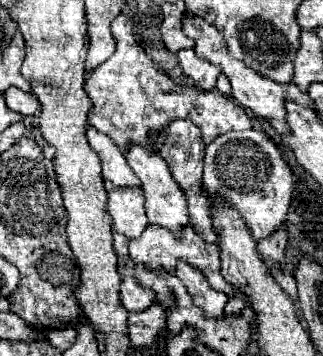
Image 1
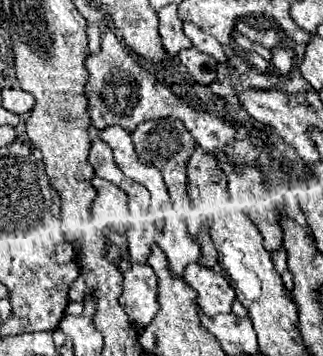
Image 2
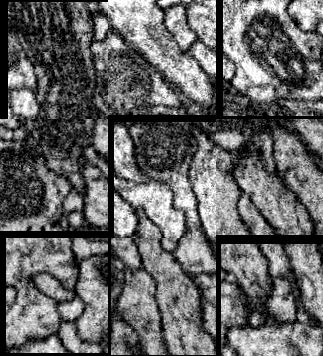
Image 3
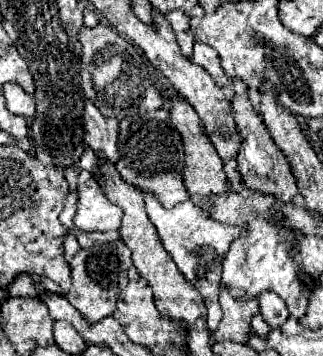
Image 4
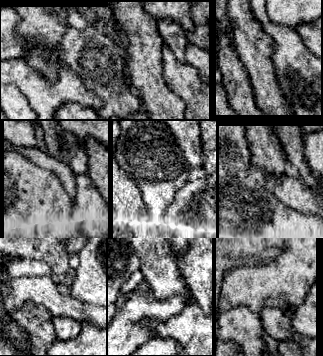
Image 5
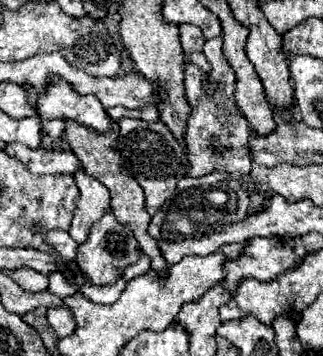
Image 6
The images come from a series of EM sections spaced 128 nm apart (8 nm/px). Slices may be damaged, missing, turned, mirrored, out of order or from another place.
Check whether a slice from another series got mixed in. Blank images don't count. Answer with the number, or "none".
none

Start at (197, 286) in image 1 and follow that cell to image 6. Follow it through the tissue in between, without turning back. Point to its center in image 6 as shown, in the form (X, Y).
(249, 335)

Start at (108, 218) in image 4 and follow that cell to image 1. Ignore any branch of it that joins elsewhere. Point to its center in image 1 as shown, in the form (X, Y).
(126, 205)

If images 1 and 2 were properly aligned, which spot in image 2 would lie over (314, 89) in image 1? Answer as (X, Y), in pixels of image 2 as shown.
(312, 89)

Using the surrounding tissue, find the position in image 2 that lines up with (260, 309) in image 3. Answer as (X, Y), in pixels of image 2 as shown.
(256, 303)

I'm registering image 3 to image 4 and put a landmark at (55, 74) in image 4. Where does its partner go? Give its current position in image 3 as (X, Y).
(62, 77)

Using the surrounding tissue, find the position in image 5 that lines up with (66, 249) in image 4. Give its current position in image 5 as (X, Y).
(68, 247)

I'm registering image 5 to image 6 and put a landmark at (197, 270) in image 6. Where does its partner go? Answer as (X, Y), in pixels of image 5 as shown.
(196, 271)

